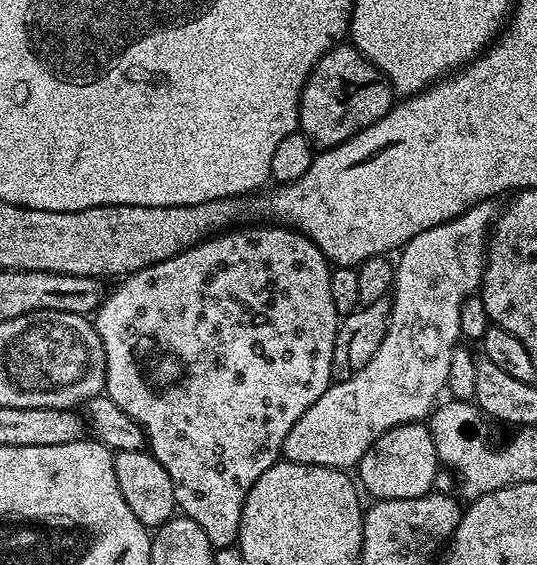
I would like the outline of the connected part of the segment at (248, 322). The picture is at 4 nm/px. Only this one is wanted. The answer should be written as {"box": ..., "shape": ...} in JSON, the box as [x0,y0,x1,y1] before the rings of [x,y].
{"box":[94,225,338,549],"shape":[[[252,225],[221,231],[215,237],[203,239],[190,249],[186,249],[166,261],[155,263],[146,269],[135,271],[133,275],[121,278],[117,282],[120,284],[113,291],[111,288],[110,293],[105,294],[104,302],[100,304],[100,308],[94,313],[94,326],[98,337],[102,341],[102,349],[106,355],[104,385],[107,395],[114,401],[114,405],[118,405],[118,409],[122,409],[122,413],[130,413],[130,417],[134,417],[134,421],[138,421],[138,425],[144,430],[144,436],[148,439],[148,447],[152,452],[152,456],[156,458],[158,465],[162,465],[162,469],[166,469],[166,473],[170,473],[170,485],[174,485],[174,501],[179,514],[186,516],[187,519],[194,521],[198,525],[202,525],[202,533],[206,533],[206,537],[212,542],[213,548],[216,549],[233,546],[239,540],[242,505],[246,501],[248,490],[252,488],[254,481],[258,481],[258,477],[262,477],[262,473],[266,473],[266,469],[273,467],[281,458],[281,448],[284,446],[286,433],[290,433],[290,429],[294,429],[294,421],[298,421],[298,417],[302,417],[302,413],[306,413],[306,409],[310,409],[310,405],[314,405],[314,401],[318,401],[318,397],[322,397],[322,393],[326,393],[326,389],[331,387],[334,382],[332,377],[332,358],[334,357],[334,341],[336,340],[338,316],[334,309],[334,297],[330,297],[330,277],[332,272],[328,260],[324,258],[324,255],[318,249],[318,245],[314,245],[314,241],[307,239],[301,231],[293,231],[292,228],[283,225],[248,226]]]}

